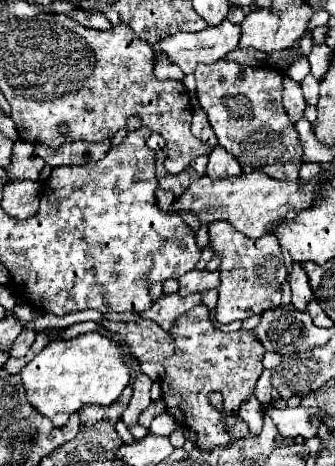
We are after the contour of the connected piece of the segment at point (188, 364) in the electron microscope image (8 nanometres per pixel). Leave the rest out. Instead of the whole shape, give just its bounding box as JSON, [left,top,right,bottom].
[161,305,265,449]

